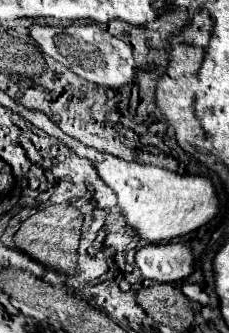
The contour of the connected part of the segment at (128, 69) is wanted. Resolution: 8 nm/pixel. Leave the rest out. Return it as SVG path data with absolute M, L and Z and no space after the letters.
M34 25L30 27L28 35L38 43L38 47L46 55L54 57L70 71L74 71L76 75L94 85L118 89L122 85L134 83L134 57L130 45L126 45L124 41L110 35L106 29L98 25L68 25L68 27Z

